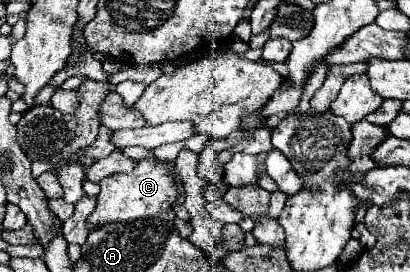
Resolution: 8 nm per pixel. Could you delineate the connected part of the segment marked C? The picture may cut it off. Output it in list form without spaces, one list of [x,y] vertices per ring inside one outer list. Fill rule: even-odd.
[[[147,159],[139,161],[131,173],[119,173],[105,177],[101,183],[101,193],[97,195],[97,207],[89,217],[89,229],[95,231],[107,223],[129,223],[135,219],[157,217],[159,213],[171,209],[173,201],[177,199],[177,185],[169,177],[169,173]]]

